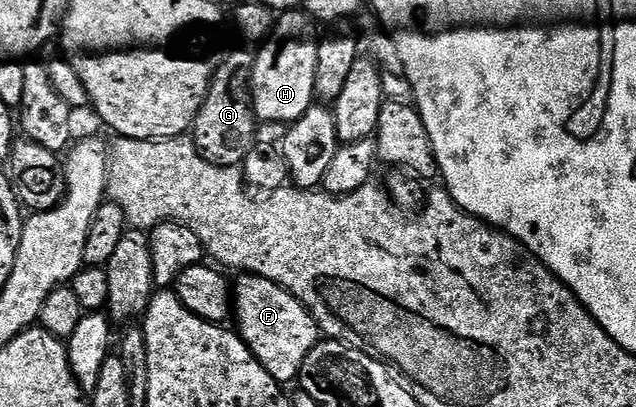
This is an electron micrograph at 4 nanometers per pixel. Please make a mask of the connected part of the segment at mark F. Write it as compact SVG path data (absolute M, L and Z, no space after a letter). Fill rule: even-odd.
M250 275L240 276L239 286L236 284L233 289L233 321L237 326L237 332L243 338L256 359L277 379L280 383L294 382L299 376L301 367L305 363L305 355L313 351L313 347L321 340L319 326L316 325L311 312L300 303L289 291L282 289L276 281L270 281L264 277L253 277Z

